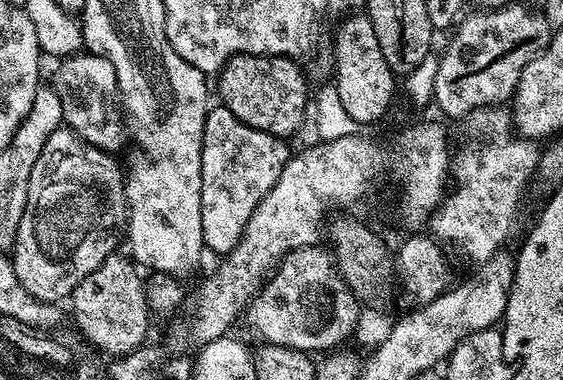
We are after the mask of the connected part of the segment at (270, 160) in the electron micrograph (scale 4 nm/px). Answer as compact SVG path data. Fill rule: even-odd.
M215 105L207 110L202 134L202 242L209 250L211 247L219 251L219 256L225 257L241 241L254 210L274 188L284 165L291 157L291 148L286 148L286 143L285 138L244 125L244 121L235 117L227 107Z

